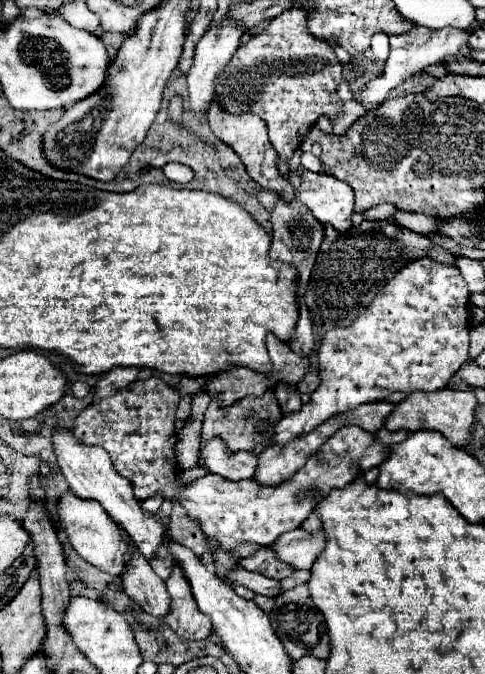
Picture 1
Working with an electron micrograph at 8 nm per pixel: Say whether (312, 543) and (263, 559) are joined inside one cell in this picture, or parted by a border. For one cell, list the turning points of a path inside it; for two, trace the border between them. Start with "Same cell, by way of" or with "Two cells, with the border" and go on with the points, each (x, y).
Two cells, with the border (270, 547), (271, 551), (274, 552), (274, 554), (283, 563), (290, 564), (290, 566), (293, 566), (295, 569)

